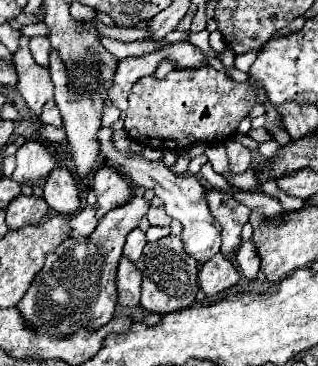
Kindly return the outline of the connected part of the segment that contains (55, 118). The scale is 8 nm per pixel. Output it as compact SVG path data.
M49 100L49 114L41 114L43 124L53 124L53 126L61 126L61 114L57 110L55 100Z

